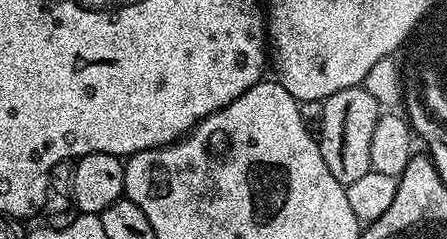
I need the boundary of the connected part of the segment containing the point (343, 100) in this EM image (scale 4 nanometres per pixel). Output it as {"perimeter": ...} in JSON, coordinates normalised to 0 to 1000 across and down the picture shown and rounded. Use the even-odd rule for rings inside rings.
{"perimeter":[[[812,356],[765,368],[747,385],[747,402],[725,414],[723,435],[725,464],[711,556],[720,669],[729,669],[729,703],[738,703],[738,736],[747,736],[747,753],[756,753],[776,782],[834,707],[828,686],[828,586],[837,573],[837,536],[846,519],[855,452],[846,418],[837,418],[837,402],[828,402],[828,385],[814,377]]]}

